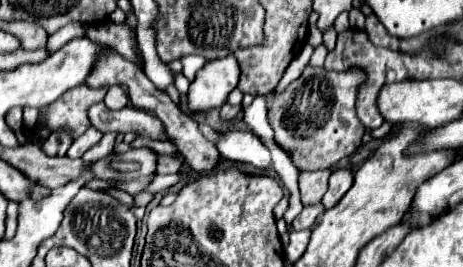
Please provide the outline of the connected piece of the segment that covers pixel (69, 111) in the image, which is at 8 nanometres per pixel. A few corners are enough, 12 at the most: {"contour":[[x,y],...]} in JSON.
{"contour":[[88,85],[40,109],[50,133],[68,129],[76,139],[90,127],[86,109],[106,87]]}

